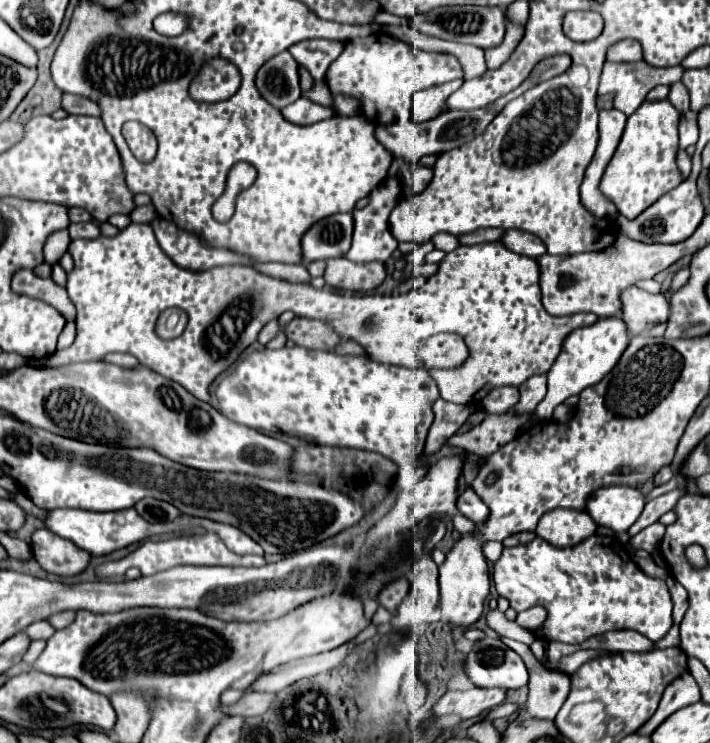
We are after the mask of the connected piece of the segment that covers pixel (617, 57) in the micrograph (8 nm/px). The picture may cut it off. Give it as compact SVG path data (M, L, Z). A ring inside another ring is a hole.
M622 40L616 42L606 56L610 62L638 62L642 60L642 46L638 40Z

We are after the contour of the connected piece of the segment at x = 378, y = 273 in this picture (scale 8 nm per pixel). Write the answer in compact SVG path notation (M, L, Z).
M344 256L326 260L324 280L332 288L352 290L352 292L368 292L380 286L386 278L384 262L352 262Z

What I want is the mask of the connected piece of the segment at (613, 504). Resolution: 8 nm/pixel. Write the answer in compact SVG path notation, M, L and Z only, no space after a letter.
M608 486L596 490L588 500L588 514L598 526L614 530L618 536L638 520L646 504L640 490L630 486Z

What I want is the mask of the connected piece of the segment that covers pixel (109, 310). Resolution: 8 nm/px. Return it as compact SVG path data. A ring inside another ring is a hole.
M130 224L116 236L98 236L94 240L72 240L70 254L74 258L74 268L68 272L66 290L70 300L78 310L76 328L78 336L74 344L66 350L54 352L40 363L40 367L60 368L74 362L102 360L110 352L132 354L146 368L182 384L198 400L208 400L210 382L224 372L246 346L250 346L262 326L276 320L282 312L292 310L296 316L328 320L332 328L342 332L342 336L356 340L376 362L386 362L394 366L424 368L420 356L420 342L436 332L454 332L464 338L470 356L454 370L428 368L428 374L438 384L440 396L454 404L480 404L480 400L500 386L520 386L534 374L544 374L550 370L558 358L564 340L570 332L582 326L594 324L598 318L594 314L572 314L572 316L550 316L540 298L540 266L536 258L520 256L502 242L458 246L440 262L434 276L426 280L422 288L408 294L350 294L332 288L314 288L312 284L290 284L280 278L266 276L250 266L216 266L210 270L194 272L172 264L168 256L156 242L156 236L148 224ZM166 308L182 308L188 314L186 330L172 340L164 340L156 334L156 322L160 312Z

